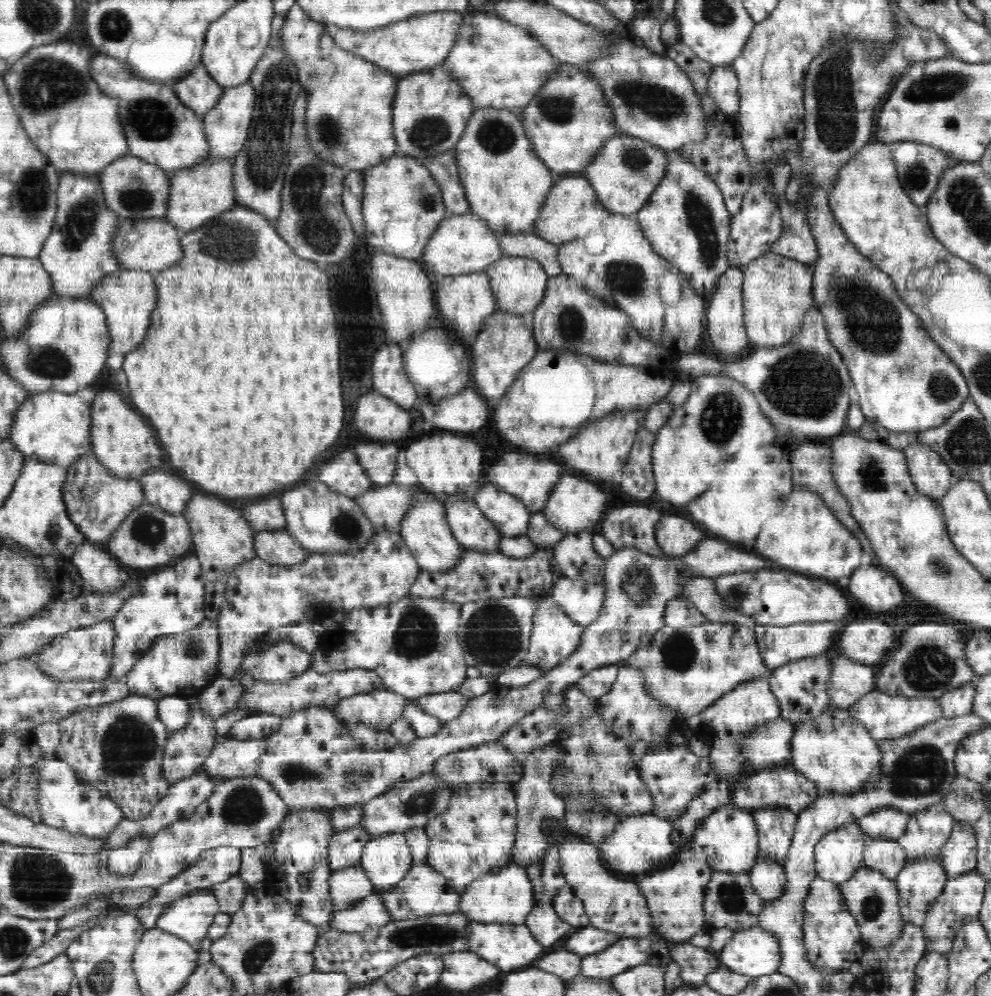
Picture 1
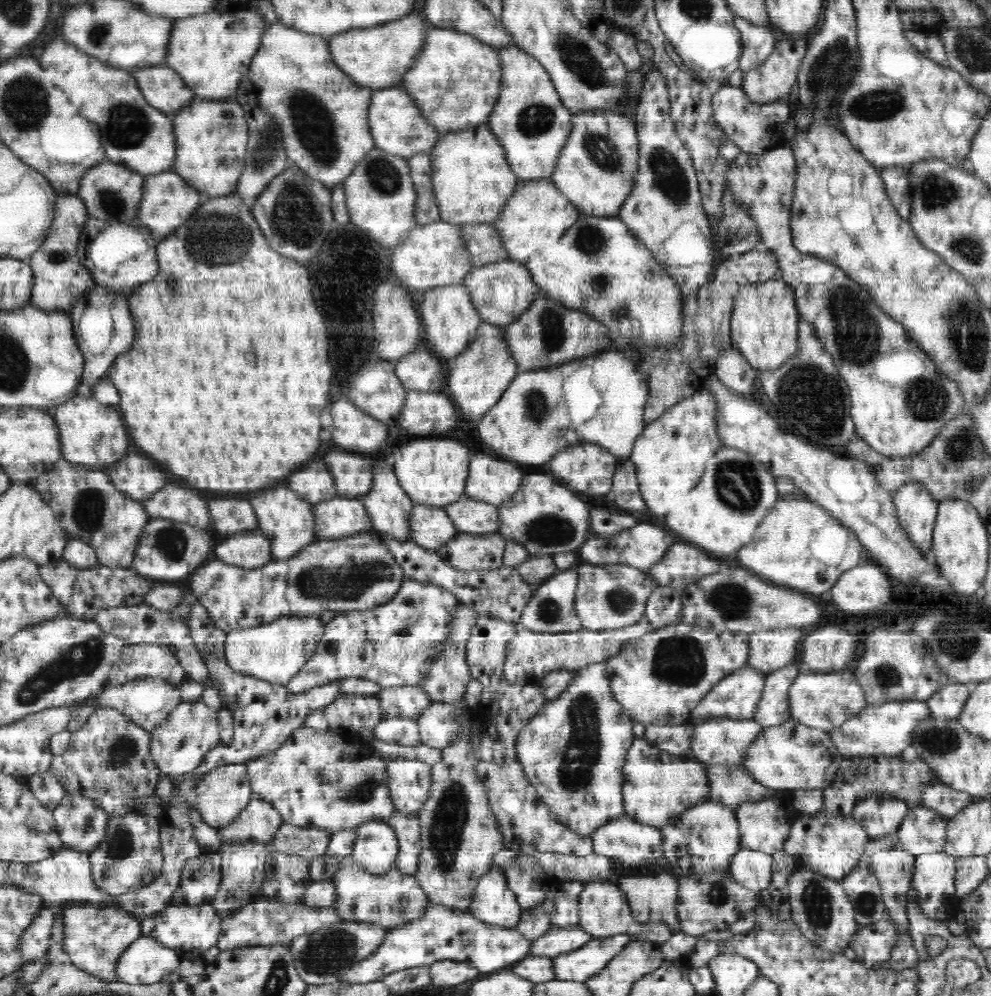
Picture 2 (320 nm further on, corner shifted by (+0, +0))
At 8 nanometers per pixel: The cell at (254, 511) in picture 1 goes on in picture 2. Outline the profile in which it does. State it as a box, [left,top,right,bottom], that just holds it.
[207,500,258,534]

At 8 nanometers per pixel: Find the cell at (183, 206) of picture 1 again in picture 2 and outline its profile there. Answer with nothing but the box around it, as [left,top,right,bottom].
[137,171,212,239]

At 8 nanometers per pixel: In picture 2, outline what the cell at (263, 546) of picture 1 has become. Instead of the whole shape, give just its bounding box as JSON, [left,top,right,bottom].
[214,530,272,569]

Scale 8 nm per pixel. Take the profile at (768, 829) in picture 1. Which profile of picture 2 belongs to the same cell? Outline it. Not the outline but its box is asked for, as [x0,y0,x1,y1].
[736,794,799,855]

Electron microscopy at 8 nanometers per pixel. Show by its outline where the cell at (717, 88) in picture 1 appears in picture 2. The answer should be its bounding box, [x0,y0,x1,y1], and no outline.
[712,85,792,154]

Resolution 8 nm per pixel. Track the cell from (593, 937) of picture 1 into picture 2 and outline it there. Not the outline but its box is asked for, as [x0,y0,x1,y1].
[530,927,594,958]

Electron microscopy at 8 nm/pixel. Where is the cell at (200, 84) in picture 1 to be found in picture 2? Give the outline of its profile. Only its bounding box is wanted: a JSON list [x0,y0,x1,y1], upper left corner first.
[131,64,195,115]

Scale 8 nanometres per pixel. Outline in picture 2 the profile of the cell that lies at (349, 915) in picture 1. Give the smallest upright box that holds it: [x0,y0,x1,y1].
[217,898,341,950]

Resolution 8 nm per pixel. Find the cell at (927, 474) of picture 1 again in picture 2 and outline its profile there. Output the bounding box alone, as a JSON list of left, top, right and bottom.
[893,482,939,554]

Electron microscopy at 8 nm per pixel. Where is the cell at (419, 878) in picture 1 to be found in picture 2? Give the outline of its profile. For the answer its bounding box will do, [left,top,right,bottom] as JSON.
[331,856,430,930]

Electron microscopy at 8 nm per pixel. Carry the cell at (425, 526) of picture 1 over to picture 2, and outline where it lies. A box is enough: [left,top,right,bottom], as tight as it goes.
[361,464,415,541]

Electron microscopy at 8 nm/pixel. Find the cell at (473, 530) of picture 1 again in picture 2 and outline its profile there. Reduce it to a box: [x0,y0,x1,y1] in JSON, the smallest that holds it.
[409,503,458,550]

